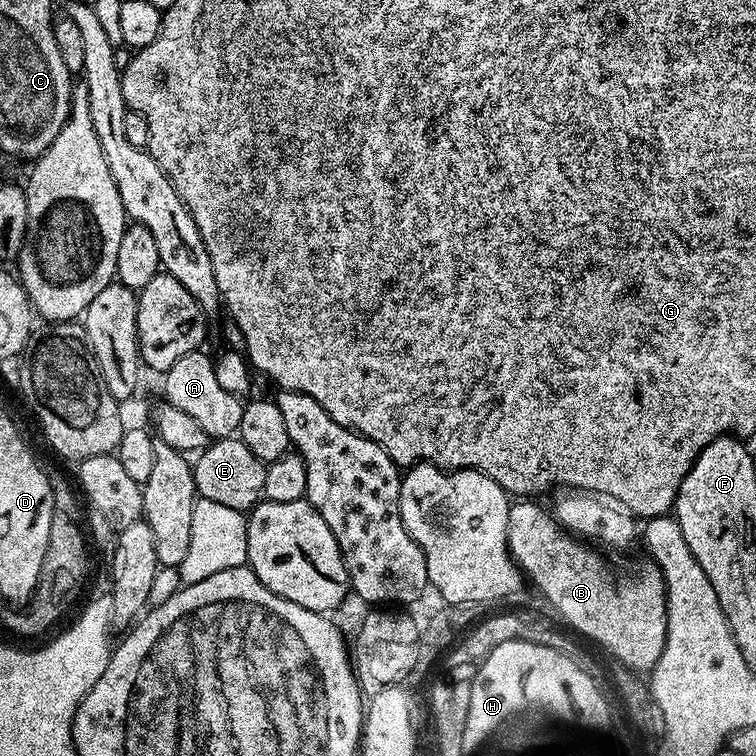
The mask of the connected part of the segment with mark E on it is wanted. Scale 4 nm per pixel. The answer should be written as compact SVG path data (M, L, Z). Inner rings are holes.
M216 438L195 457L192 473L196 494L201 500L219 502L230 510L247 513L261 503L266 486L266 465L239 438ZM197 459L197 460L196 460Z

